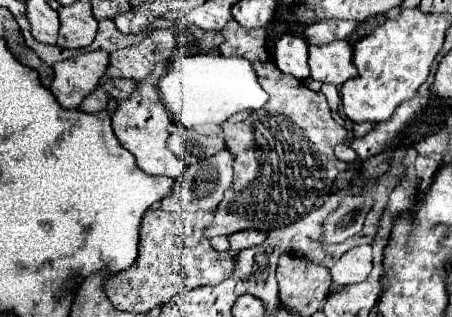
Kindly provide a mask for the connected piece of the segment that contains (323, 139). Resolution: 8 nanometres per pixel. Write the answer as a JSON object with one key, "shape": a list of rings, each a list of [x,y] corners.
{"shape":[[[231,21],[221,33],[225,41],[219,45],[219,51],[247,57],[269,101],[245,121],[225,127],[227,149],[231,149],[235,159],[235,179],[225,191],[205,235],[215,237],[243,229],[271,231],[287,227],[305,215],[307,205],[315,205],[315,199],[305,199],[305,193],[315,195],[319,189],[319,193],[323,191],[319,197],[327,199],[337,173],[345,171],[345,163],[333,155],[333,149],[345,141],[347,131],[333,119],[323,93],[313,93],[303,81],[275,67],[265,51],[265,29],[245,29]]]}

